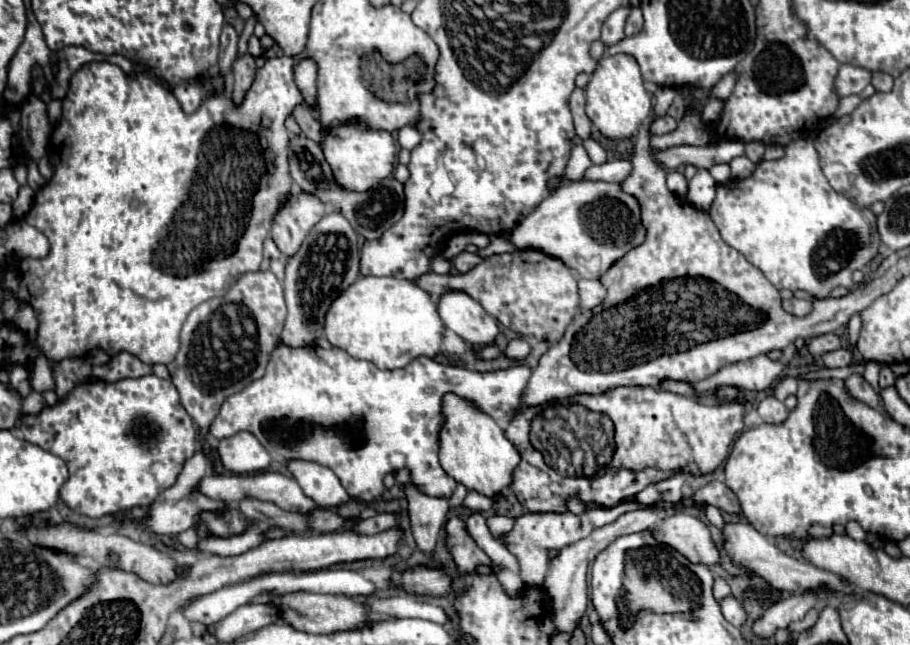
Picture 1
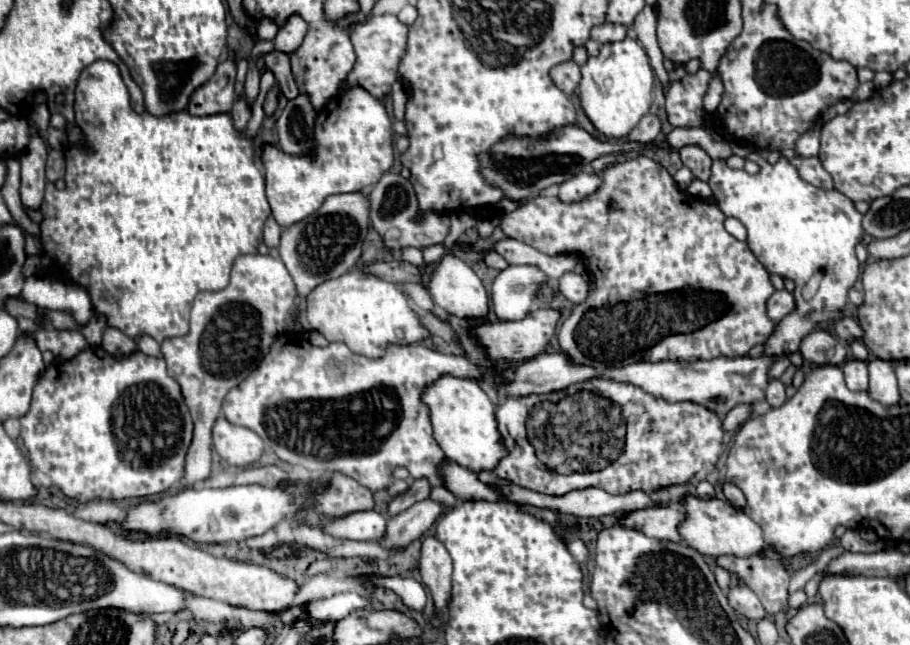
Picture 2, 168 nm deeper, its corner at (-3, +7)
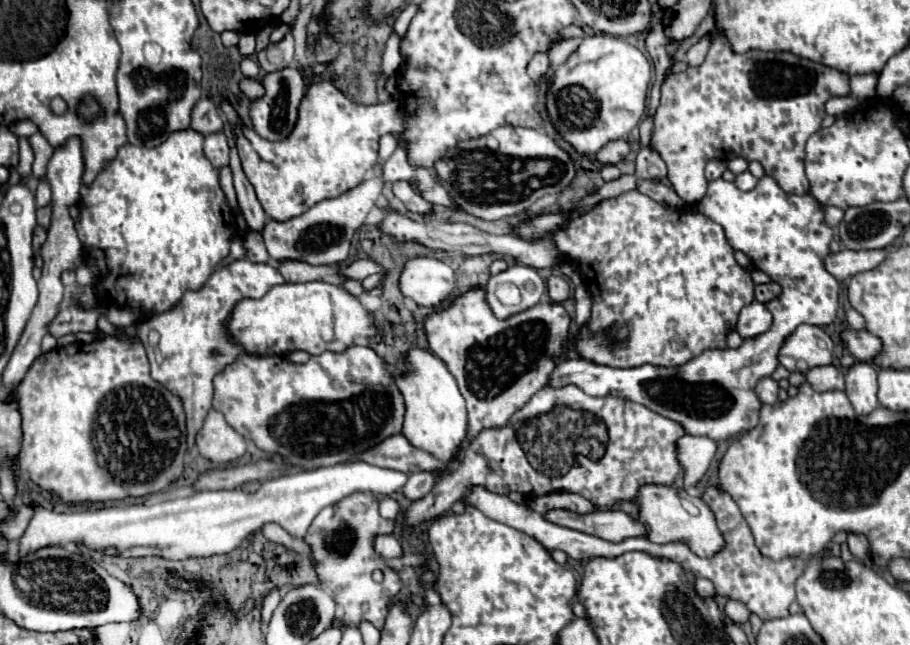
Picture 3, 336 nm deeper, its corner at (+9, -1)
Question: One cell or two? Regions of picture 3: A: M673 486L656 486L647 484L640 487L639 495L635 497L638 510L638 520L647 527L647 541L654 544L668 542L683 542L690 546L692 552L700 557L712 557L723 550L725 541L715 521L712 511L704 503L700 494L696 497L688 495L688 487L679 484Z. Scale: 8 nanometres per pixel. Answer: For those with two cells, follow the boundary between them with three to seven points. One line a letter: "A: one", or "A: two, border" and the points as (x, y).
A: one

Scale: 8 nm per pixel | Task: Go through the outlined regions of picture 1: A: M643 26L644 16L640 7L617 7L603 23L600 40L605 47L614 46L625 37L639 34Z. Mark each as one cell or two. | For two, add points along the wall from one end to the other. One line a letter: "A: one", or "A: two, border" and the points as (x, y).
A: two, border (632, 7), (629, 10), (623, 27), (623, 32), (626, 36)

